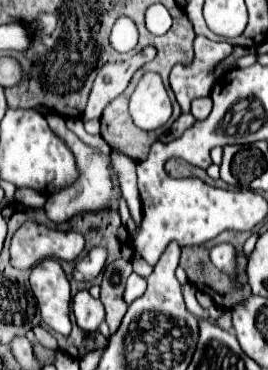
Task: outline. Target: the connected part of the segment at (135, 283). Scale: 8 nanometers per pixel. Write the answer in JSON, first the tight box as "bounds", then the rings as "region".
{"bounds":[124,273,146,303],"region":[[[132,273],[132,275],[128,277],[128,283],[126,283],[124,301],[126,301],[126,303],[132,303],[134,299],[138,299],[138,297],[144,295],[144,289],[146,289],[146,279],[140,277],[140,275],[136,275],[136,273]]]}

